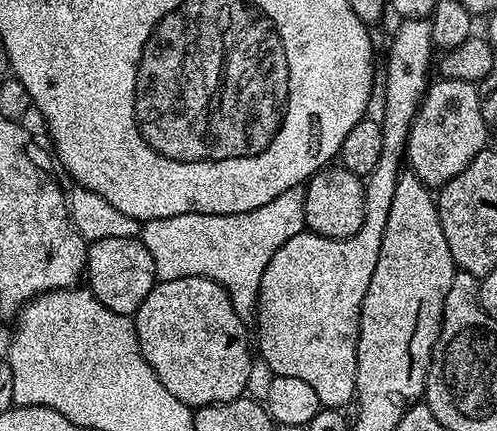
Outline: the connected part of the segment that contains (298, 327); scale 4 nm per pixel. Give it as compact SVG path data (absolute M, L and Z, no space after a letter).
M407 18L399 21L399 23L398 31L395 32L394 39L390 42L390 51L386 54L386 99L382 102L382 114L380 113L382 135L384 136L384 148L382 149L380 161L376 163L376 168L372 168L372 172L364 180L366 188L366 215L364 216L364 224L360 228L360 232L356 232L356 236L352 236L351 238L325 238L320 234L311 234L309 232L303 232L296 236L292 236L287 243L281 244L279 250L276 251L269 260L268 266L264 268L263 278L260 280L258 322L256 325L257 353L262 360L267 362L273 374L279 374L280 376L296 376L300 380L306 381L310 387L314 389L316 396L320 396L323 407L326 408L345 408L351 405L356 398L354 389L356 388L358 329L360 328L360 312L364 304L364 292L368 292L368 283L372 280L372 272L376 272L376 260L380 260L380 240L384 240L384 224L388 224L388 208L392 208L392 196L396 193L396 182L399 174L403 173L404 170L406 141L410 136L410 125L414 123L414 118L418 114L418 105L422 103L422 96L425 94L427 86L429 86L432 81L430 70L432 74L432 59L435 57L436 47L432 40L429 21L425 18Z

